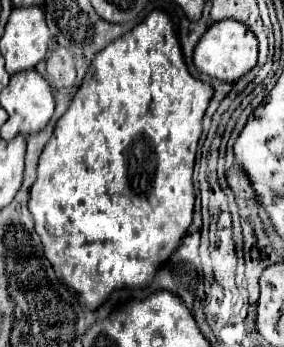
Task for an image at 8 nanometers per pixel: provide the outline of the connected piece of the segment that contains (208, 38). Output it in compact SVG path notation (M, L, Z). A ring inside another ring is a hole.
M232 19L212 23L194 49L196 69L200 73L206 73L214 79L228 81L228 83L236 83L240 77L244 77L256 65L256 59L258 59L256 37L250 33L250 29L244 23L232 21Z

